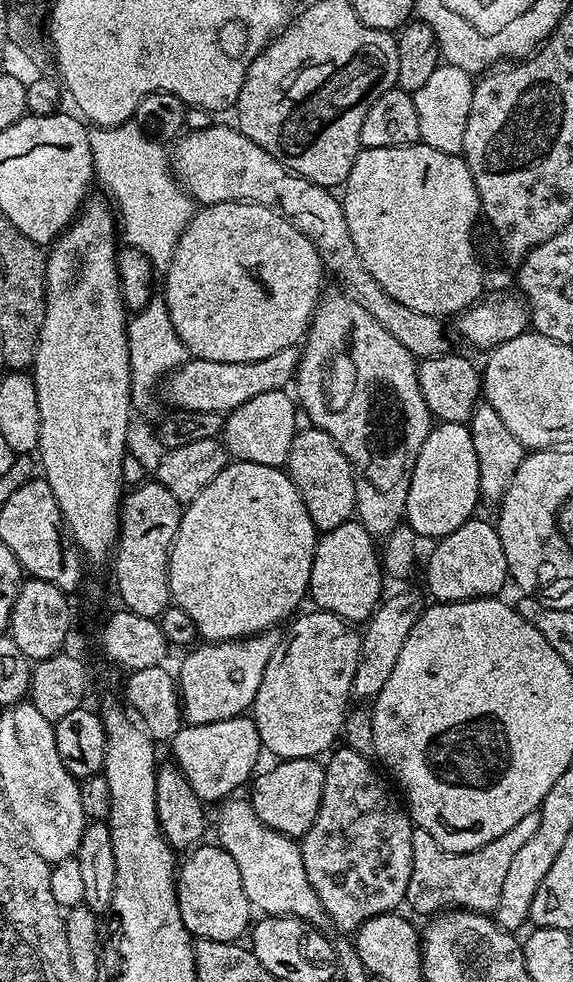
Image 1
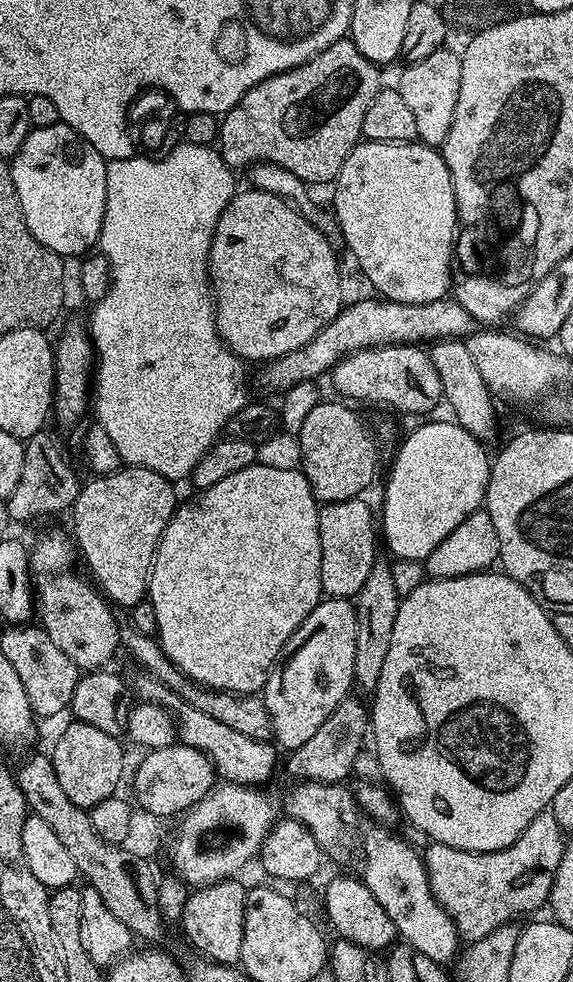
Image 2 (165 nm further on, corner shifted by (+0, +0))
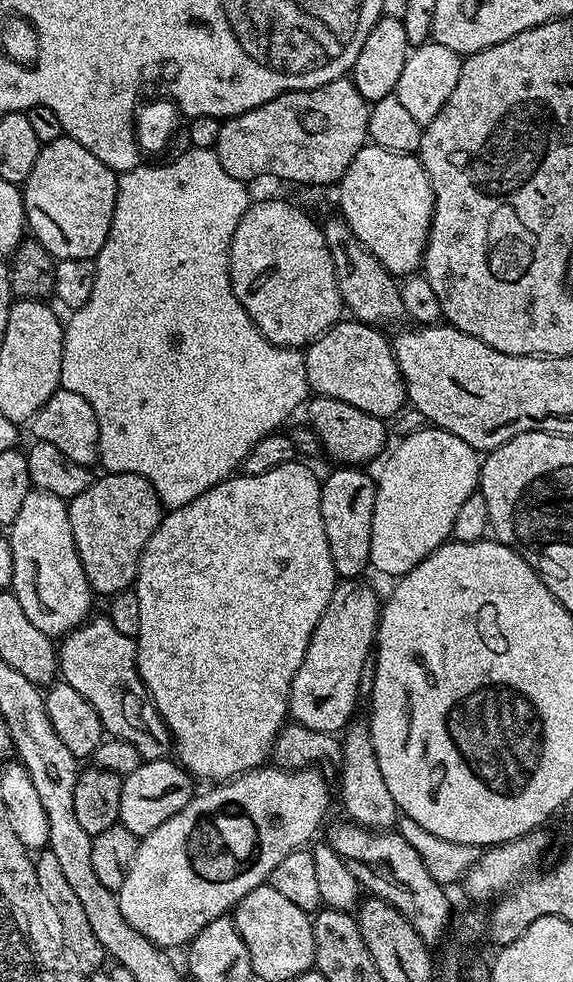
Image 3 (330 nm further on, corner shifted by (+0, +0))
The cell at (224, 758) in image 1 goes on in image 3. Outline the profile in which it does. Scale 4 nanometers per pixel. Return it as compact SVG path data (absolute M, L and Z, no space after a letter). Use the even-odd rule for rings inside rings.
M172 758L145 759L129 776L123 777L123 781L119 823L123 824L126 830L133 832L137 838L143 838L158 826L162 826L166 818L174 818L174 814L178 814L182 806L190 803L194 795L193 777Z

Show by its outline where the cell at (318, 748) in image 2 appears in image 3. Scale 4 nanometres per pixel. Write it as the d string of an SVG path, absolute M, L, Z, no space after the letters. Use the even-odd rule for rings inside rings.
M261 766L252 772L243 772L241 776L236 776L232 780L217 783L209 787L212 789L202 793L201 796L200 793L193 795L191 802L182 806L182 810L174 814L174 818L166 818L162 826L158 826L140 840L138 850L134 854L134 862L130 862L128 867L126 882L122 882L122 886L118 889L122 918L126 918L126 922L130 922L130 926L138 934L145 936L157 948L173 950L172 948L178 947L179 944L180 947L187 945L188 941L193 940L200 933L202 926L214 922L214 918L229 915L243 896L250 894L250 890L267 881L268 875L274 870L274 866L278 866L278 862L282 862L282 858L286 858L292 852L301 851L307 845L304 843L319 830L320 823L328 812L328 784L320 772L323 771L316 768L300 768L296 772L287 772L275 766Z

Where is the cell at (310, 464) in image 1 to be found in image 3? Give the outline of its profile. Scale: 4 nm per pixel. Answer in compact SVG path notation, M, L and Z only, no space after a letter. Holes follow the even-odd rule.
M313 395L307 401L308 420L316 437L320 440L323 455L336 460L340 466L364 466L380 451L385 451L384 443L388 440L388 432L384 429L385 421L379 416L366 414L366 410L358 410L358 406L350 406L350 402L342 402L338 398Z

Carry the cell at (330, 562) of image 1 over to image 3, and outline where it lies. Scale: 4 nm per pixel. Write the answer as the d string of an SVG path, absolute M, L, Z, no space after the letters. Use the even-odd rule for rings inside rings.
M336 466L333 467L333 472L323 477L320 485L320 505L322 506L322 526L326 526L326 538L330 542L330 558L334 562L334 570L337 577L340 578L360 578L365 574L364 571L369 571L370 568L370 534L372 533L372 523L374 522L374 498L376 497L376 480L373 477L368 477L364 473L365 469L360 466Z

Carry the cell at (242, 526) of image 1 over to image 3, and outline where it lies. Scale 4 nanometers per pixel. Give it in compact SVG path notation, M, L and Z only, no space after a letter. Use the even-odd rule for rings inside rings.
M293 462L274 466L274 470L266 470L266 474L246 476L233 474L228 479L218 482L206 494L198 494L194 502L186 502L186 506L171 509L161 519L158 530L150 534L150 542L146 542L144 553L140 559L140 569L136 571L134 591L138 598L138 634L136 641L136 669L140 675L140 683L147 699L152 701L165 729L176 739L175 759L189 776L208 782L223 782L241 776L243 772L252 772L261 767L271 757L276 736L289 719L288 695L294 682L294 674L298 674L298 666L302 666L302 658L306 658L306 650L310 646L310 638L334 594L338 577L334 570L334 562L330 558L330 542L326 538L326 526L322 526L322 506L320 505L321 477L315 476L304 462Z

